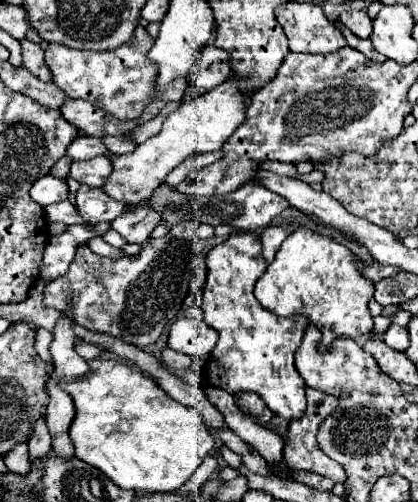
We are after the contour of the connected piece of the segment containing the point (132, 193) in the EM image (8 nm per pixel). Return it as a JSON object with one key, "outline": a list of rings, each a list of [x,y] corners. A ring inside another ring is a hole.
{"outline":[[[232,77],[226,83],[214,87],[214,91],[208,91],[206,95],[200,95],[184,105],[180,105],[178,111],[170,113],[164,121],[164,127],[158,135],[150,137],[146,143],[138,145],[136,151],[118,155],[112,161],[114,171],[110,173],[108,181],[104,183],[104,191],[124,203],[124,205],[138,205],[146,201],[154,189],[166,179],[166,175],[180,165],[184,159],[206,153],[206,151],[220,151],[226,139],[238,129],[238,123],[242,123],[246,113],[246,95],[238,91],[238,81]]]}

